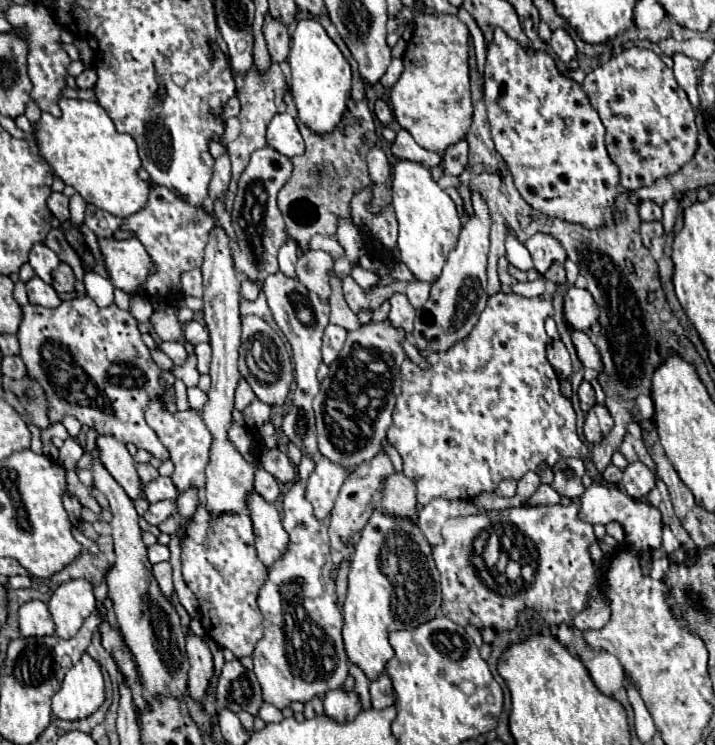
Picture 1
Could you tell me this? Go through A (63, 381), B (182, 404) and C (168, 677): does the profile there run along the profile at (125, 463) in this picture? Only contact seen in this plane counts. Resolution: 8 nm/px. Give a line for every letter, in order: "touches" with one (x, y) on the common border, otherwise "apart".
A: touches (113, 437)
B: apart
C: touches (113, 477)

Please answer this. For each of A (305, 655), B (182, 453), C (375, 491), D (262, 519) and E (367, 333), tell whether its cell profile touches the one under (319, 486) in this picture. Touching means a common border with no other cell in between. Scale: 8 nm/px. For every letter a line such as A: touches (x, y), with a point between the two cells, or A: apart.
A: touches (307, 498)
B: apart
C: touches (337, 494)
D: apart
E: touches (334, 461)

